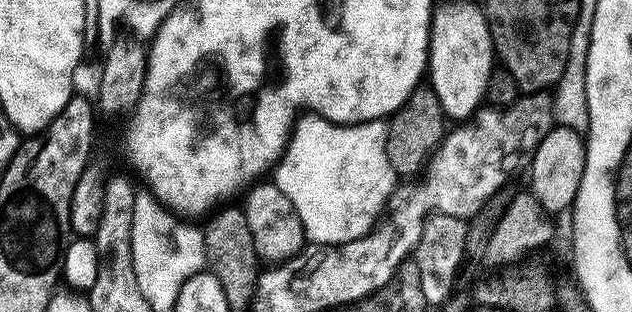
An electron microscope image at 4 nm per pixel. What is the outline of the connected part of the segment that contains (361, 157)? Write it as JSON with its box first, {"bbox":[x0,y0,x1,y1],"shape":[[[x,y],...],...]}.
{"bbox":[273,115,391,245],"shape":[[[303,115],[291,130],[291,140],[274,166],[273,184],[293,203],[308,242],[316,245],[343,245],[366,237],[376,228],[375,220],[391,189],[383,185],[389,174],[387,164],[387,121],[363,121],[359,125],[334,125],[324,117]]]}

